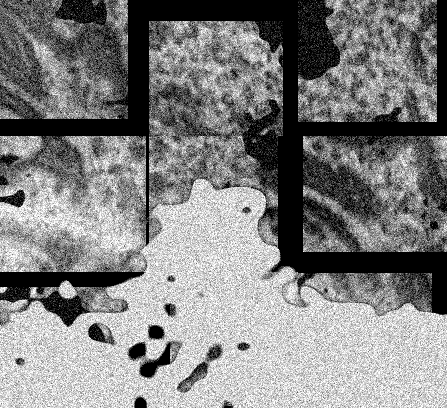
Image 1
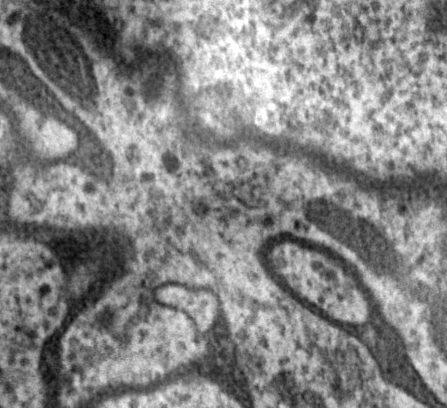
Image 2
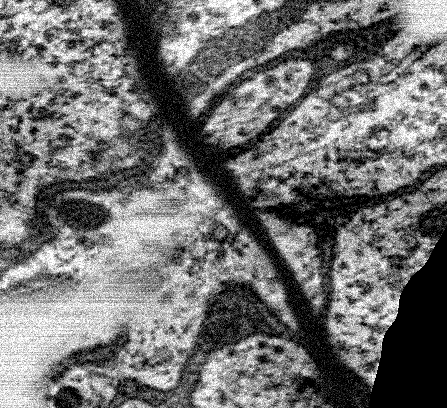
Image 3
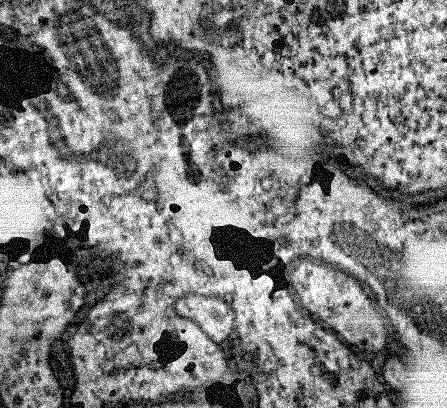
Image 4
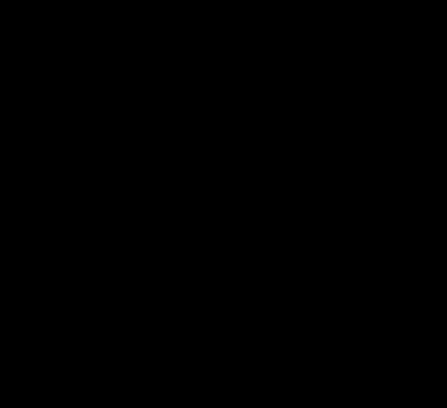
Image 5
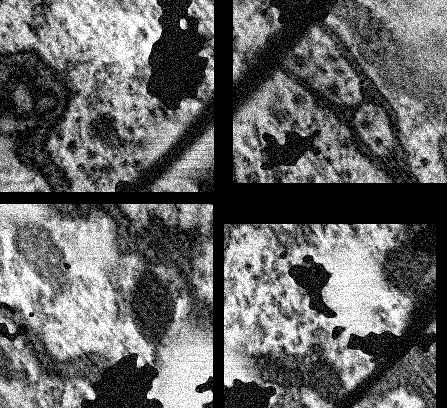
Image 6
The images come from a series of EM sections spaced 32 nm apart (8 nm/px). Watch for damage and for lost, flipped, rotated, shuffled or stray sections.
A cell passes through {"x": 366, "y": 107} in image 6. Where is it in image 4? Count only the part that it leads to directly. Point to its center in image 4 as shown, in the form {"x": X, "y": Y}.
{"x": 396, "y": 372}

